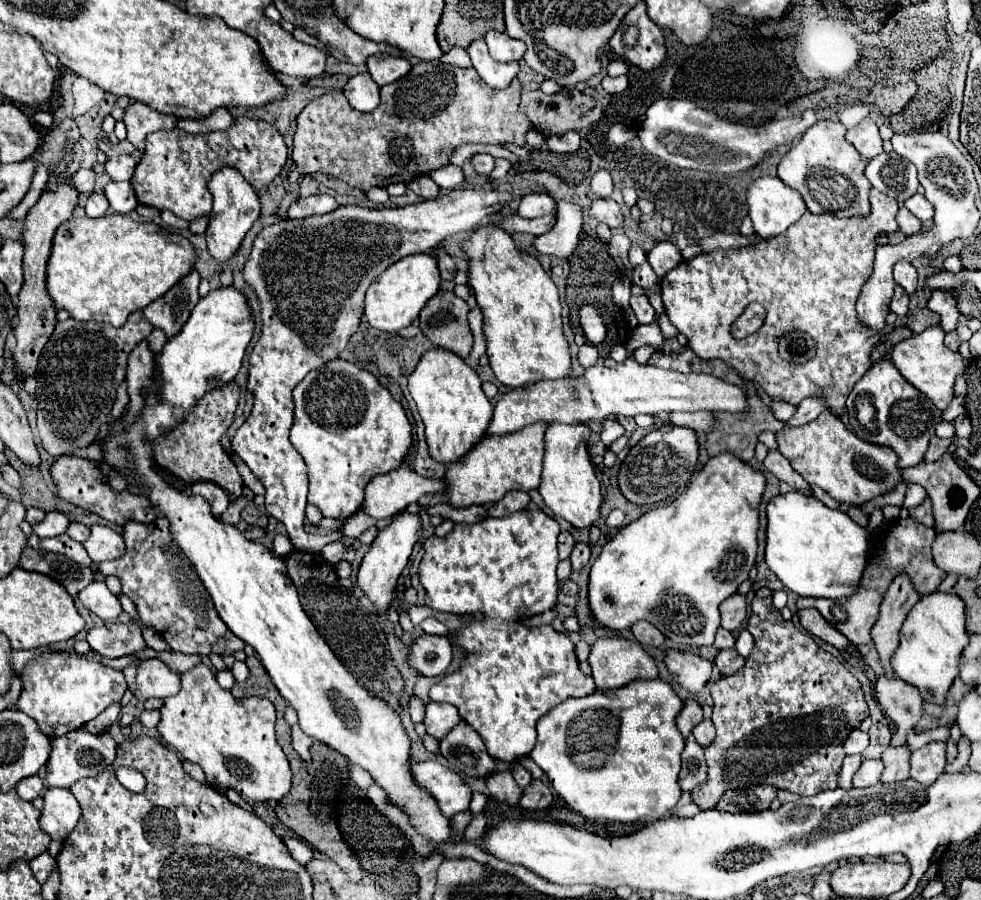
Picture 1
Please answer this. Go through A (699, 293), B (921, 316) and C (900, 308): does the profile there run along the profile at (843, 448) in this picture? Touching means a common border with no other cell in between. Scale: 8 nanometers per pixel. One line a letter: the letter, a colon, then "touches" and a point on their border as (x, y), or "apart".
A: touches (834, 413)
B: apart
C: apart

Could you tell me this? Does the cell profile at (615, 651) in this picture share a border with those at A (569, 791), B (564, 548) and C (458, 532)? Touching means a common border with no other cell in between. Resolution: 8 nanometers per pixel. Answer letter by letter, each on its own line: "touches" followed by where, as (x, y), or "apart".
A: touches (626, 683)
B: apart
C: touches (594, 682)

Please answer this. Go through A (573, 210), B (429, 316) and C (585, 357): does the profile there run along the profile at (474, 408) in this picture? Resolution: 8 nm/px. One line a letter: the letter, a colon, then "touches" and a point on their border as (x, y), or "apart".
A: apart
B: touches (450, 351)
C: apart

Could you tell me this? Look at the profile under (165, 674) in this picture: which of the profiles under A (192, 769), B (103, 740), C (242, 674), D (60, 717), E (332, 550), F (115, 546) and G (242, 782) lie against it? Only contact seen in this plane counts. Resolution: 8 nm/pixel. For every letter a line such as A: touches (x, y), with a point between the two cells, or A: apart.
A: apart
B: apart
C: apart
D: touches (125, 680)
E: apart
F: apart
G: touches (178, 691)

